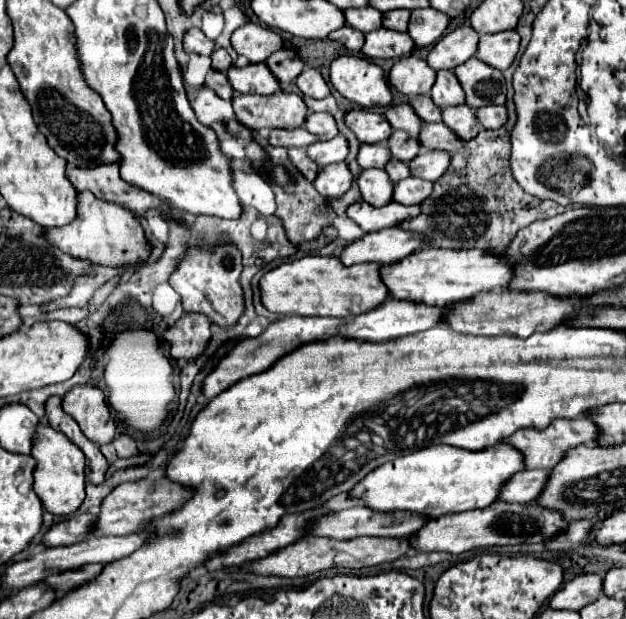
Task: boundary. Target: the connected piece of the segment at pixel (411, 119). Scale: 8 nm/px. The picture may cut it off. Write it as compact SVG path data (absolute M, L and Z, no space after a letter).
M400 103L400 105L390 105L384 111L386 121L390 123L392 129L402 129L406 131L410 137L416 137L416 133L420 131L420 125L424 125L424 121L420 121L414 113L414 109L408 103Z

